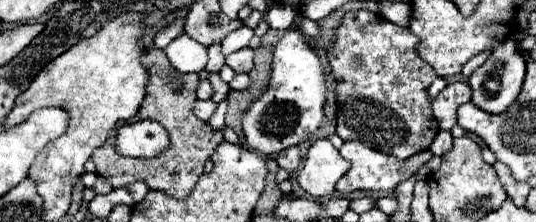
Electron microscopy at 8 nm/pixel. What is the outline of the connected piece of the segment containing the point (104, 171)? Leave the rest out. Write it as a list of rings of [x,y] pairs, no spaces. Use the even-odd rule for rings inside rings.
[[[158,48],[146,50],[142,56],[142,64],[150,74],[150,82],[146,88],[146,98],[138,114],[130,122],[146,118],[160,122],[170,136],[170,146],[156,158],[122,158],[114,152],[114,144],[106,140],[104,146],[94,150],[92,162],[96,164],[98,174],[104,176],[114,188],[128,186],[134,182],[146,182],[150,190],[164,190],[174,198],[184,198],[194,188],[198,176],[204,172],[204,162],[214,154],[218,144],[224,142],[224,128],[214,130],[208,122],[202,122],[192,112],[194,102],[198,100],[196,98],[196,88],[200,82],[198,74],[180,74],[178,70],[172,68],[164,50]]]

